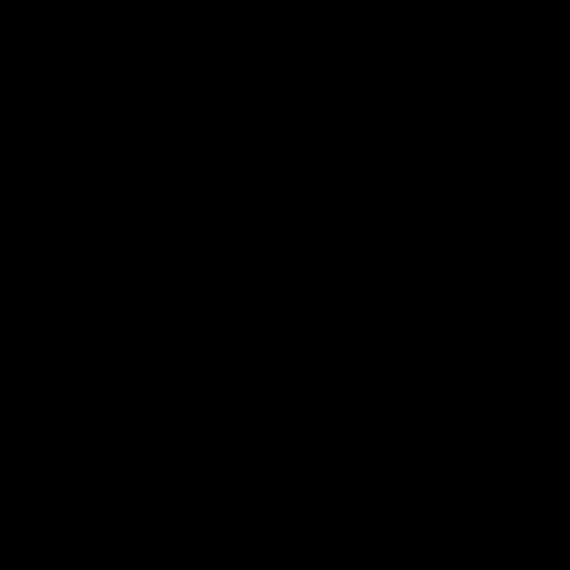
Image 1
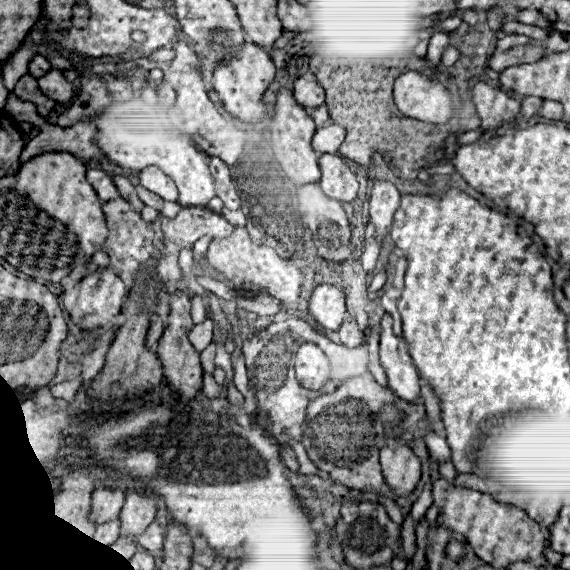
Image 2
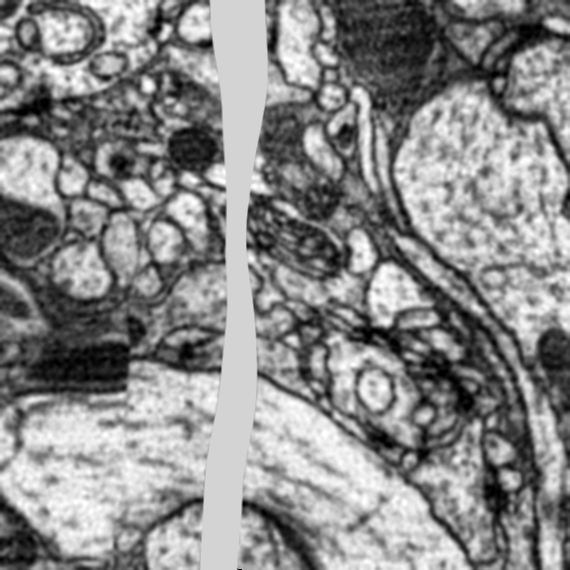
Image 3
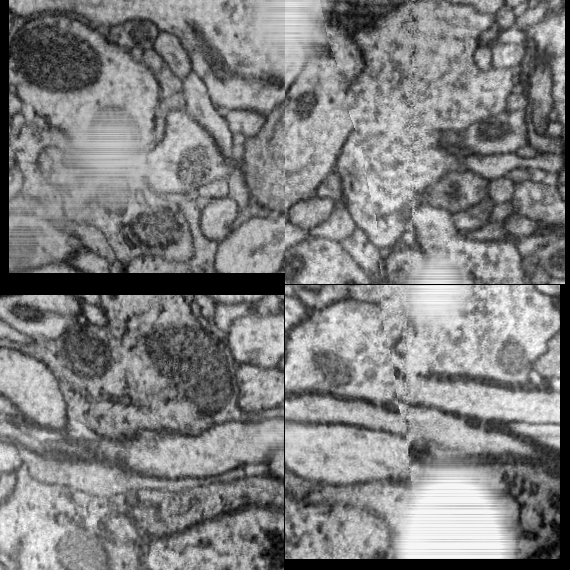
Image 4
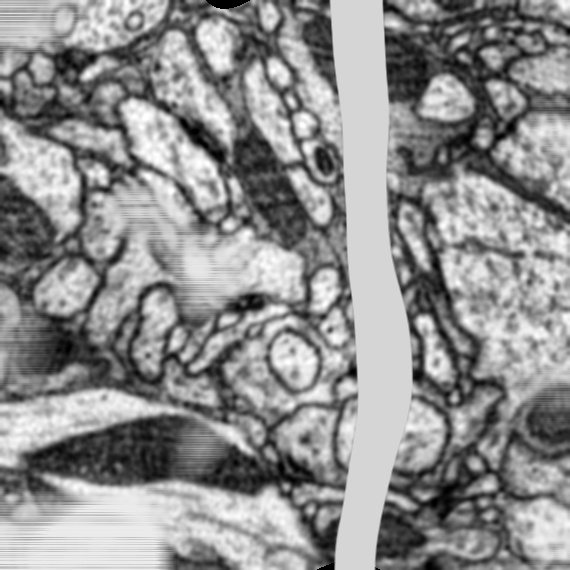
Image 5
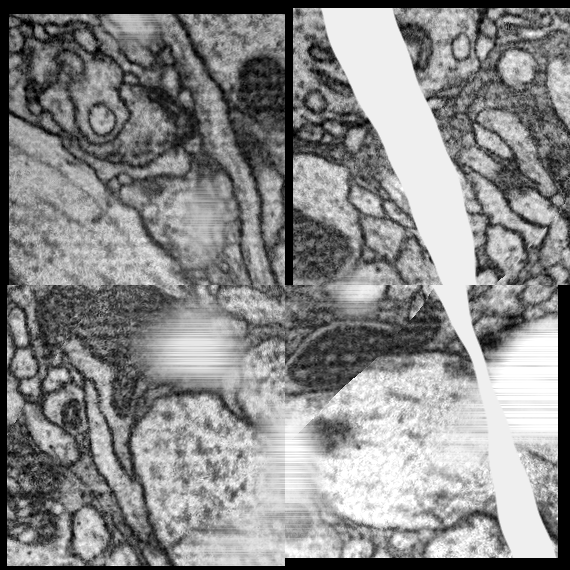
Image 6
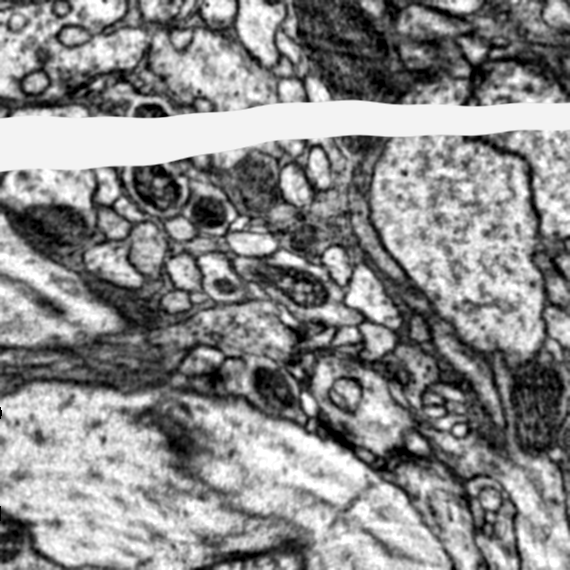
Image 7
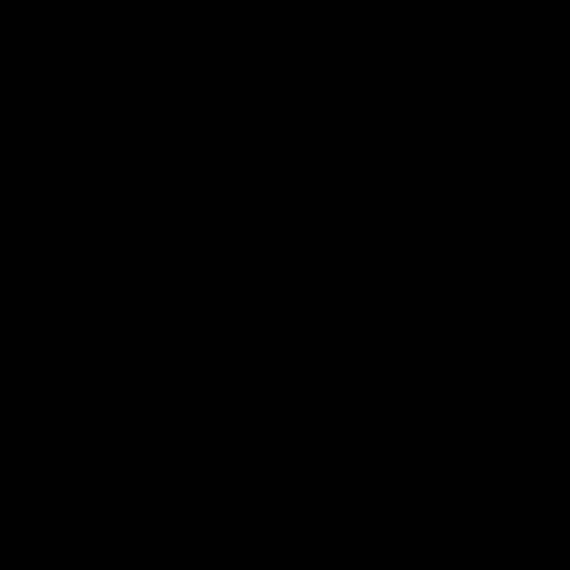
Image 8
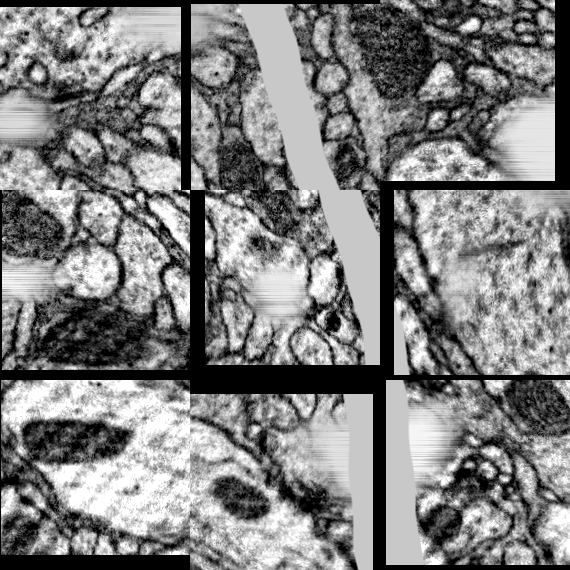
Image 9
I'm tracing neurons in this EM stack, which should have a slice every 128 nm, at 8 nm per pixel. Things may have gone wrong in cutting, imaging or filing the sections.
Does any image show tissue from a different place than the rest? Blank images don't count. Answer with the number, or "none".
4

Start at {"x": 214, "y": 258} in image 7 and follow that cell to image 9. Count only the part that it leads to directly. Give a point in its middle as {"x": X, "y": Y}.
{"x": 182, "y": 229}

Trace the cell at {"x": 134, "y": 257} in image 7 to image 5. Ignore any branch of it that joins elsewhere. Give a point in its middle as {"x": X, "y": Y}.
{"x": 131, "y": 275}

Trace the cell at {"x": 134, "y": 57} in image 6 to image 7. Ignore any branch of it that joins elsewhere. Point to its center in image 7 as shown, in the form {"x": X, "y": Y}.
{"x": 423, "y": 366}

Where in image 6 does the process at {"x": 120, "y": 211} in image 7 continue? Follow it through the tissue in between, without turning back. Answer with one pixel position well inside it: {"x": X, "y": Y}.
{"x": 393, "y": 211}

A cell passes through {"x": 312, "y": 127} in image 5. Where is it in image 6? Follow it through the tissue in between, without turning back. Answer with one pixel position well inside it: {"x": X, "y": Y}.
{"x": 55, "y": 377}

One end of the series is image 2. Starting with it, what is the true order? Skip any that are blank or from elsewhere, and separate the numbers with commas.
2, 5, 9, 6, 3, 7

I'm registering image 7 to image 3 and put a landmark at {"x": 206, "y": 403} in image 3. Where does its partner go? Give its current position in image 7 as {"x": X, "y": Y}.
{"x": 230, "y": 439}

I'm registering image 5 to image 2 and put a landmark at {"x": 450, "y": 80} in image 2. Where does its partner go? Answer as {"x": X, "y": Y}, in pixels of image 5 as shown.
{"x": 467, "y": 84}

